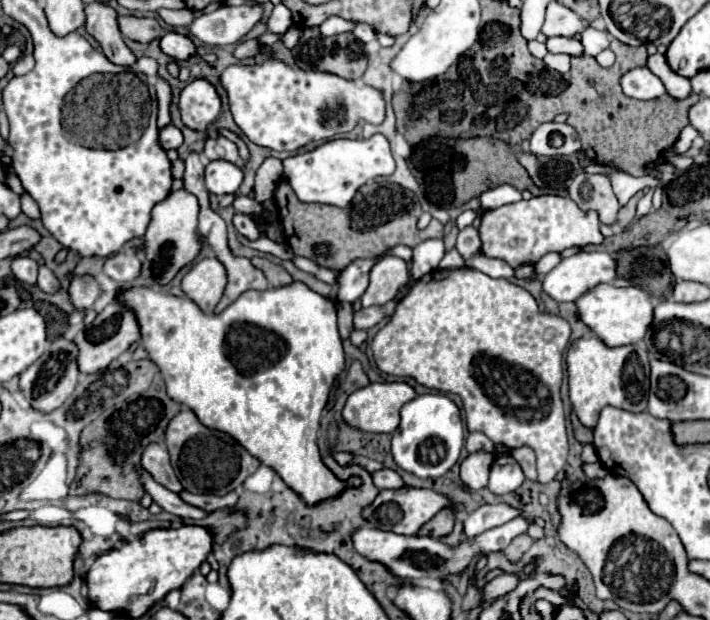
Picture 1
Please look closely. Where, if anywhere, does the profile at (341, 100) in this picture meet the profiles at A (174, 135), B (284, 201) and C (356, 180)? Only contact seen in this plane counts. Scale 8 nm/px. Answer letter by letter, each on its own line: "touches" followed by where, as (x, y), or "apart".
A: apart
B: apart
C: touches (330, 139)

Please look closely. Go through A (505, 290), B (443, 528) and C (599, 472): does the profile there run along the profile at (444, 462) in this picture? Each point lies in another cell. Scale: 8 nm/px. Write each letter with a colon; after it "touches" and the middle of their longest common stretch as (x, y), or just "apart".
A: touches (443, 393)
B: apart
C: apart

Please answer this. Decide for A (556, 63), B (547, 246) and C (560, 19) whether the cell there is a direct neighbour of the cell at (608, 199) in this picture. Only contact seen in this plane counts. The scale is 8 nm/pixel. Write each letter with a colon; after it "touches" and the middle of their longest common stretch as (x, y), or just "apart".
A: apart
B: touches (585, 210)
C: apart

